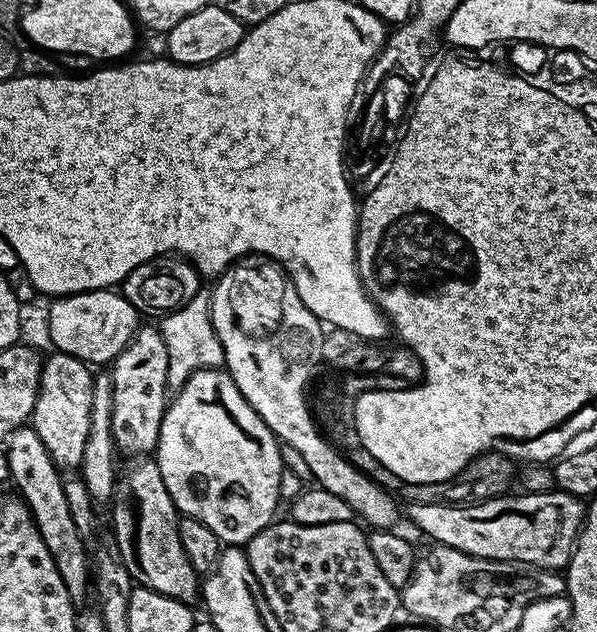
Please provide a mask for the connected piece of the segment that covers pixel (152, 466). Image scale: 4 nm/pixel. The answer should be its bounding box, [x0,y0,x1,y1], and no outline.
[110,459,200,602]

